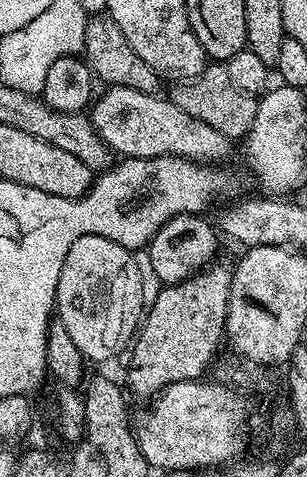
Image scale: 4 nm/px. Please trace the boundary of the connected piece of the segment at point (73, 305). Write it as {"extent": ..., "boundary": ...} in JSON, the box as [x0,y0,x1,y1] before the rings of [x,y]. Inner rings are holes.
{"extent":[54,235,144,363],"boundary":[[[84,235],[76,239],[64,259],[64,267],[60,267],[60,283],[56,287],[54,299],[57,320],[64,323],[72,343],[76,343],[87,362],[99,363],[116,356],[133,342],[144,316],[140,299],[140,271],[136,271],[134,253],[111,237]]]}

